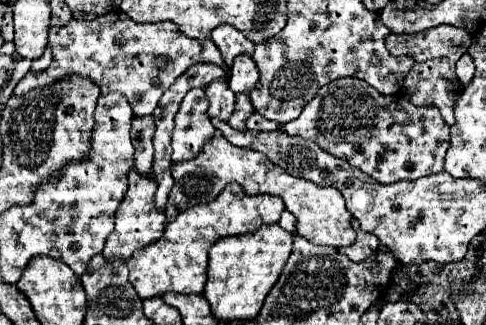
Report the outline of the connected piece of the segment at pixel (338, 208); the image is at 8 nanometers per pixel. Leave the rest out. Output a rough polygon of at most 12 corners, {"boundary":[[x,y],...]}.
{"boundary":[[221,131],[175,163],[165,215],[213,201],[237,181],[279,195],[311,243],[355,241],[335,187],[293,177]]}

